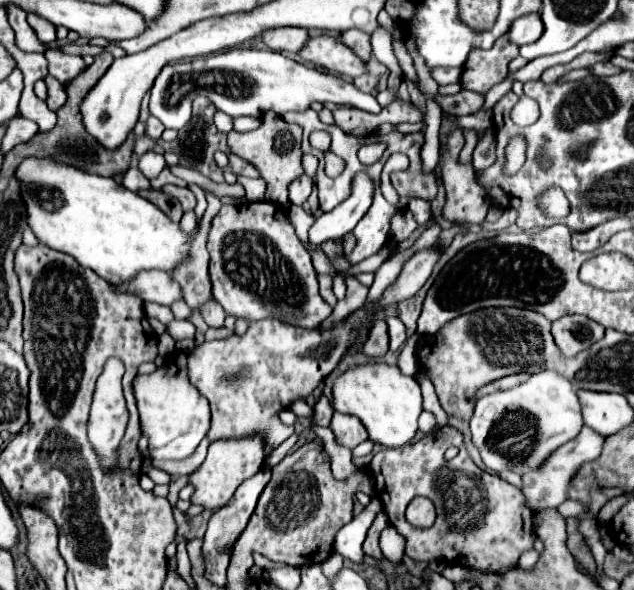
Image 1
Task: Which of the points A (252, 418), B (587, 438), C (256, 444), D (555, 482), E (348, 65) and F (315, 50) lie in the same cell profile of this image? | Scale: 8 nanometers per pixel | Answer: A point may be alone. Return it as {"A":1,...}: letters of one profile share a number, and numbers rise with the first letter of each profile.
{"A":1,"B":2,"C":3,"D":2,"E":4,"F":4}

